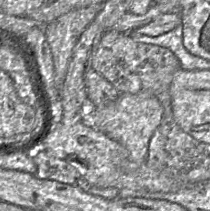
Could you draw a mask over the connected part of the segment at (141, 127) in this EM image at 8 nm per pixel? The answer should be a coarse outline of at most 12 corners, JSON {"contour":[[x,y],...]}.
{"contour":[[151,92],[120,93],[80,120],[122,144],[136,165],[163,116]]}

